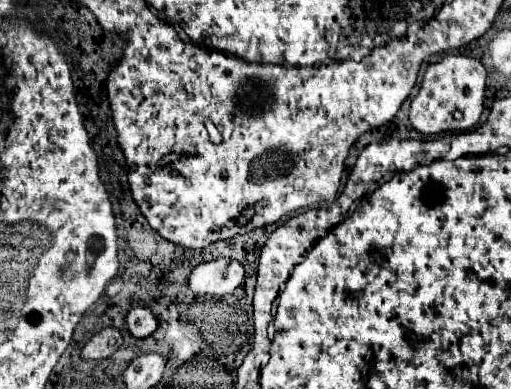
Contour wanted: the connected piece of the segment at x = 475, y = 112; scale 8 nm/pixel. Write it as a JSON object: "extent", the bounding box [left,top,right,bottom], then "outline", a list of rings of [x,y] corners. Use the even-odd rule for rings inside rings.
{"extent":[410,55,486,135],"outline":[[[448,55],[426,69],[420,91],[412,99],[410,123],[416,131],[424,135],[468,131],[468,125],[476,125],[482,115],[484,89],[486,89],[486,67],[478,59],[464,55]]]}

